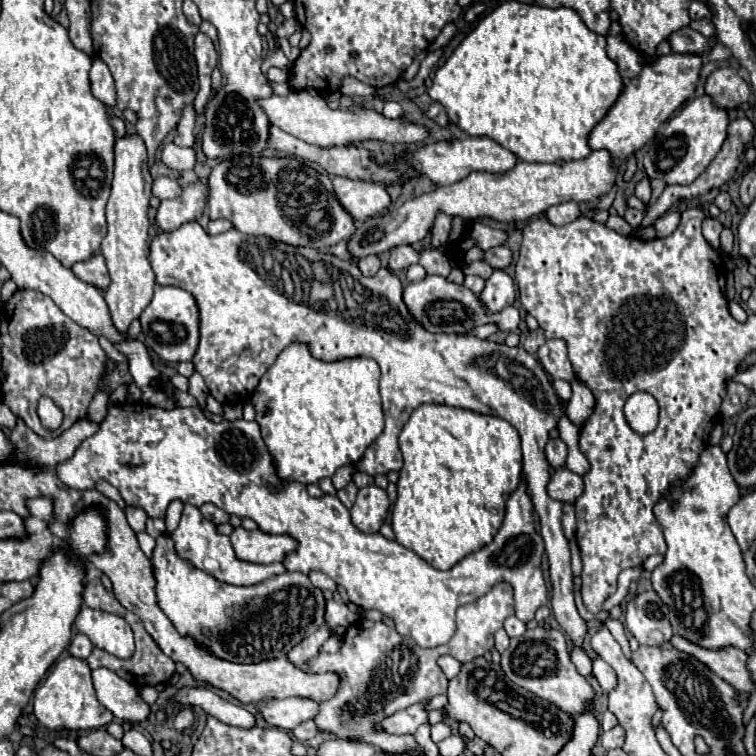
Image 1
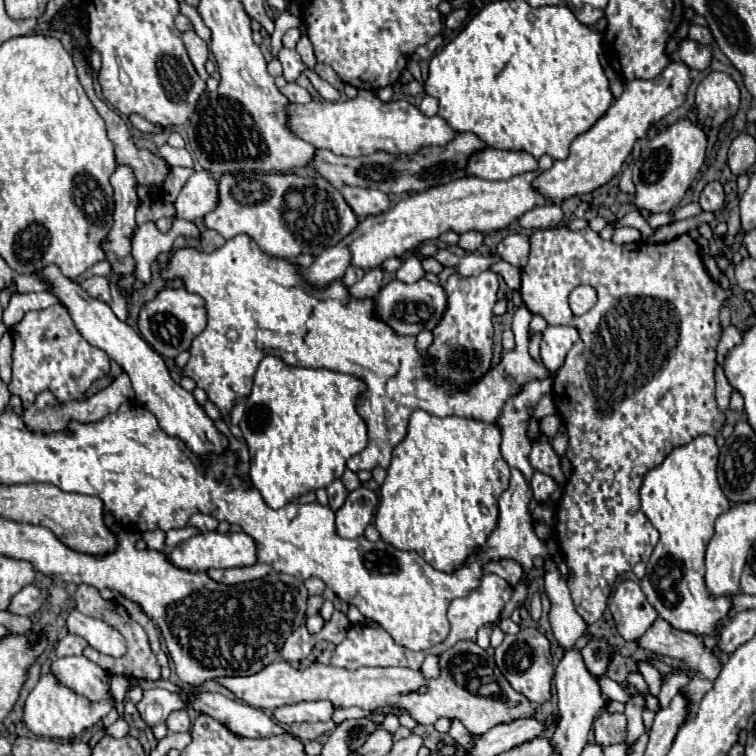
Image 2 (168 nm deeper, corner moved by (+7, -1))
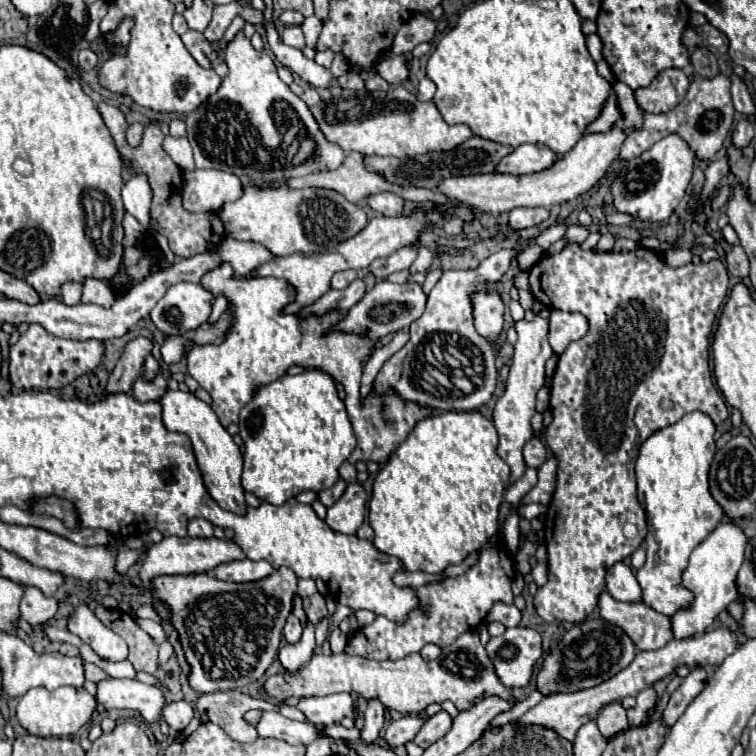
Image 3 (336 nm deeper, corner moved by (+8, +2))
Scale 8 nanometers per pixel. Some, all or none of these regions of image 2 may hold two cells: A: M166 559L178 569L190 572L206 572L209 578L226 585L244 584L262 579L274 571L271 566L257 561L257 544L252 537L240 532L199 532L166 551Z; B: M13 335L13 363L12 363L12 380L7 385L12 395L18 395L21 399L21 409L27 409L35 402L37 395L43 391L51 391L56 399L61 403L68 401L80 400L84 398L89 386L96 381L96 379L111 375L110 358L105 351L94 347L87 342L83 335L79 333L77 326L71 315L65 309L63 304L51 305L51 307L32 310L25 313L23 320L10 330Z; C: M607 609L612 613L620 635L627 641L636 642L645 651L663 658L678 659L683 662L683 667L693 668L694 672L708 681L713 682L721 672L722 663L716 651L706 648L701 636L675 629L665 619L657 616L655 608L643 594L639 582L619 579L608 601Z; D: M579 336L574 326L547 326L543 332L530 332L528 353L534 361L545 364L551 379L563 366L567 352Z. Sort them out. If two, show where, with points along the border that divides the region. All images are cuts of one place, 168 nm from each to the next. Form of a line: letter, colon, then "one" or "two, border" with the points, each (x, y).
A: two, border (257, 562), (231, 568), (211, 568), (206, 572)
B: one
C: two, border (657, 616), (648, 629), (635, 641)
D: two, border (542, 332), (539, 344), (540, 360)

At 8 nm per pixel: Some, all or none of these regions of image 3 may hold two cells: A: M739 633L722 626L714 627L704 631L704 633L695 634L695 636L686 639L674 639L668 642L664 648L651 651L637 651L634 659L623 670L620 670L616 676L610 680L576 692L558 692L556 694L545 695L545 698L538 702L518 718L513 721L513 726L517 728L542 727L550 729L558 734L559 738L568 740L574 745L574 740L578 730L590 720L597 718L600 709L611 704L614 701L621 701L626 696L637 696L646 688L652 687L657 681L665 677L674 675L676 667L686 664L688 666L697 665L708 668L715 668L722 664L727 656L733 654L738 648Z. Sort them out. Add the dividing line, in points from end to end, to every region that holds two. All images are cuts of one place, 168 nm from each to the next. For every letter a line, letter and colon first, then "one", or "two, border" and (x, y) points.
A: one

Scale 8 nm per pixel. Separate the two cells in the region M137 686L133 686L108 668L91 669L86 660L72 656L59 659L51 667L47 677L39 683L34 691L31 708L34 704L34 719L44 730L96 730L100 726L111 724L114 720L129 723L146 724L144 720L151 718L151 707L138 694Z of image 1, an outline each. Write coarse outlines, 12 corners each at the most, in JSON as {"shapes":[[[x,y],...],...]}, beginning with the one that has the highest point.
{"shapes":[[[59,659],[34,691],[44,730],[96,730],[98,702],[86,660]],[[92,669],[98,702],[115,720],[143,725],[151,707],[137,686]]]}

